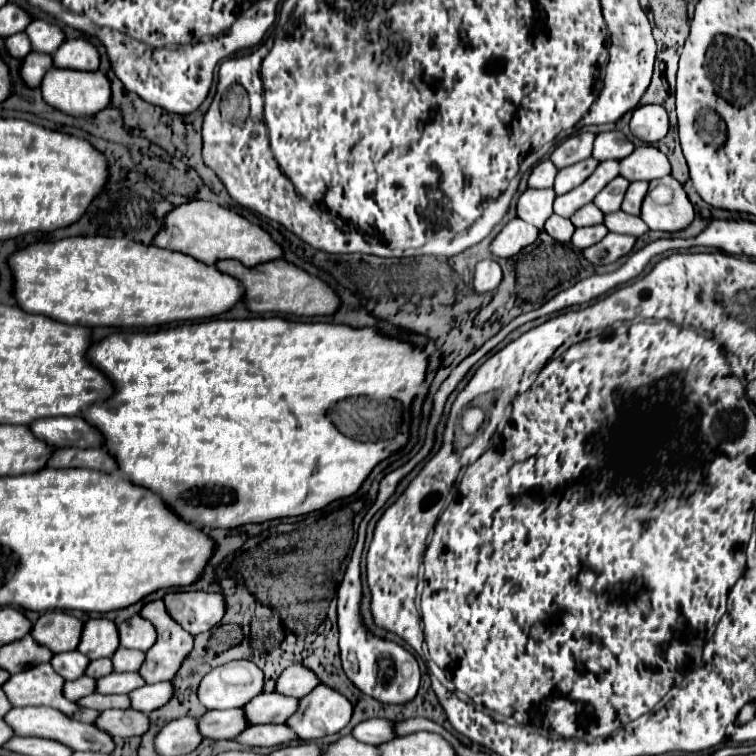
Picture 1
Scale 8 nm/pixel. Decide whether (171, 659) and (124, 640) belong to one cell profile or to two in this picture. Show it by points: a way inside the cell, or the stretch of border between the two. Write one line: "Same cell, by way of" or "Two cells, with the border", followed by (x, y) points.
Two cells, with the border (137, 615), (150, 621), (150, 624), (153, 624), (156, 631), (154, 645), (145, 652)

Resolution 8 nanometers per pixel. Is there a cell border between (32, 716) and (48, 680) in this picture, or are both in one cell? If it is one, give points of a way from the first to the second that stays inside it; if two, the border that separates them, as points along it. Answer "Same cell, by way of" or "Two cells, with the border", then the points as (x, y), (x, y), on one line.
Two cells, with the border (12, 708), (45, 706), (57, 709), (57, 711), (61, 711), (61, 713), (64, 713), (67, 717), (73, 717), (74, 720), (88, 724), (92, 723)

